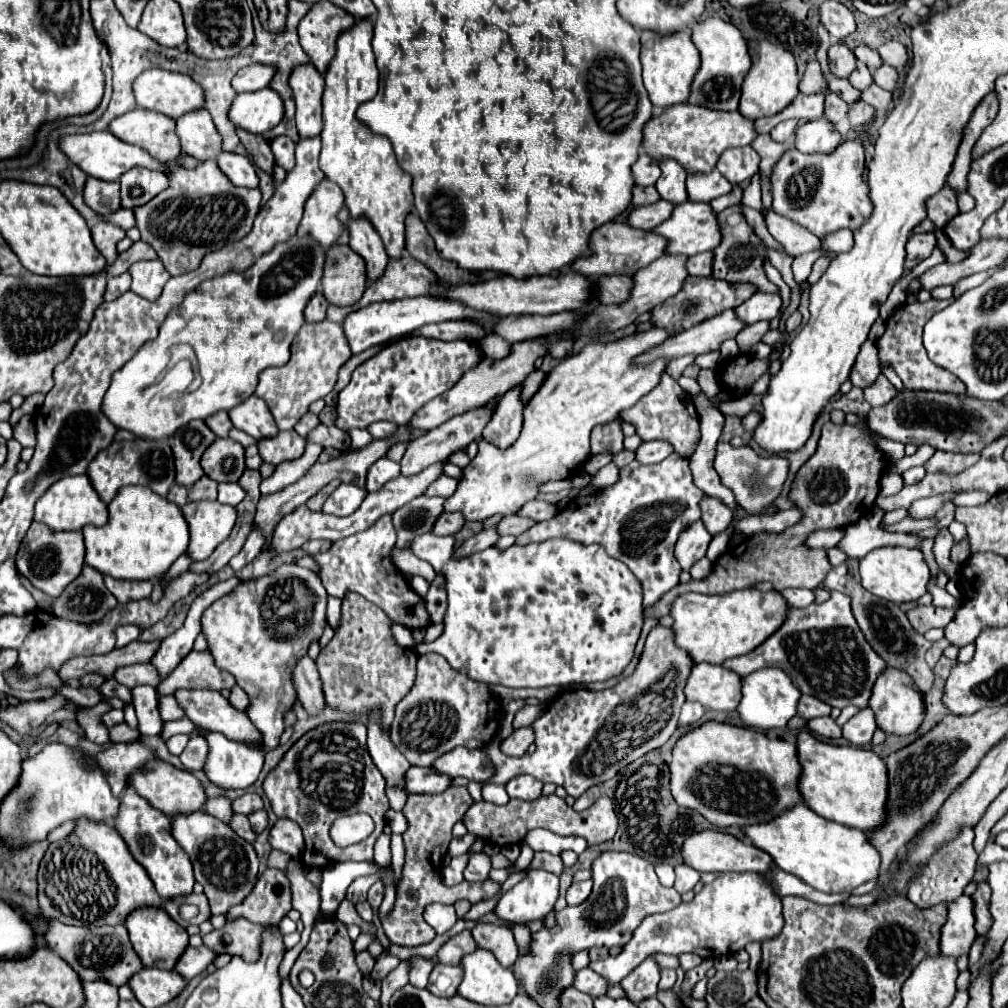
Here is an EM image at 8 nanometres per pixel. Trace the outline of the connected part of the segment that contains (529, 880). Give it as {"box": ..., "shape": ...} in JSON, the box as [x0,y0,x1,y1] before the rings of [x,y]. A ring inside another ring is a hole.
{"box":[494,871,558,923],"shape":[[[530,871],[498,901],[494,913],[500,919],[528,923],[546,917],[558,899],[558,877],[548,871]]]}

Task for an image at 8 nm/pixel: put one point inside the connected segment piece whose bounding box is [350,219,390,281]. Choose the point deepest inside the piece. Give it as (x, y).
(363, 239)

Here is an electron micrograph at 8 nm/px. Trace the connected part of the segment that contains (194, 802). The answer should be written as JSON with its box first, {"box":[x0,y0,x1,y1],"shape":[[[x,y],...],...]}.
{"box":[126,759,206,817],"shape":[[[150,759],[146,761],[140,769],[134,769],[128,777],[126,777],[126,783],[134,787],[134,791],[146,799],[154,809],[166,813],[168,817],[176,815],[176,813],[188,813],[188,811],[198,811],[204,801],[206,801],[206,795],[204,795],[204,789],[200,785],[200,781],[188,773],[188,771],[182,771],[182,769],[176,769],[172,767],[170,763],[166,761],[160,761],[160,759]]]}

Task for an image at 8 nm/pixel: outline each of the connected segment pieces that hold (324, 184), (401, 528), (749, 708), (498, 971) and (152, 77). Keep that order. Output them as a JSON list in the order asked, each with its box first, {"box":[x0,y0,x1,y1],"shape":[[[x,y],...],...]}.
[{"box":[298,179,344,247],"shape":[[[322,179],[304,205],[304,219],[298,235],[310,233],[314,239],[320,239],[324,247],[330,247],[342,233],[342,223],[336,217],[342,209],[342,203],[344,195],[340,187],[328,179]]]},{"box":[392,495,444,549],"shape":[[[422,495],[422,497],[408,501],[400,509],[396,509],[392,513],[396,535],[398,535],[396,547],[398,549],[410,549],[416,535],[430,533],[434,523],[438,521],[438,517],[444,511],[442,505],[444,505],[442,497]]]},{"box":[738,667,800,729],"shape":[[[766,667],[764,671],[756,671],[748,677],[744,677],[742,685],[742,701],[738,705],[738,713],[742,721],[756,729],[774,729],[774,727],[786,727],[788,721],[796,715],[796,705],[800,699],[800,691],[794,687],[794,683],[780,671],[778,667]]]},{"box":[458,949,518,1005],"shape":[[[476,949],[462,959],[464,979],[458,993],[480,1005],[508,1005],[518,993],[512,971],[502,967],[486,949]]]},{"box":[134,69,204,119],"shape":[[[148,69],[134,83],[136,103],[142,109],[180,119],[190,111],[204,107],[204,89],[184,73]]]}]

